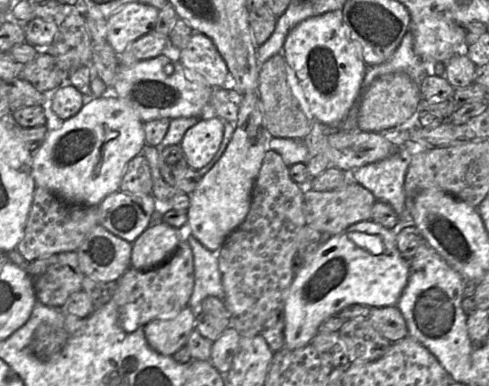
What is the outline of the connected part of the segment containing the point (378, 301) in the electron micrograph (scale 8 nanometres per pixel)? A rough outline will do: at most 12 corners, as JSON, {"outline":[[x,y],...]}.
{"outline":[[369,219],[304,261],[283,305],[284,347],[350,305],[397,305],[410,260]]}

